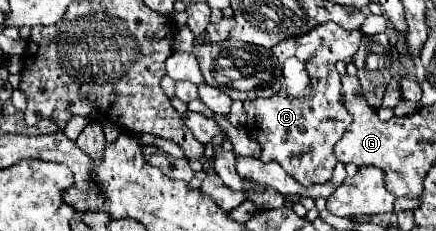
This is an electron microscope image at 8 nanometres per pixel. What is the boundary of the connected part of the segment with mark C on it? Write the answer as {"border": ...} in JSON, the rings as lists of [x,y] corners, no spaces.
{"border":[[[334,22],[316,26],[304,36],[290,38],[272,48],[280,62],[280,90],[270,98],[246,100],[248,114],[246,132],[262,146],[262,162],[278,162],[288,176],[302,186],[324,184],[332,178],[336,166],[334,144],[350,126],[350,114],[340,102],[342,82],[336,62],[354,56],[360,40],[360,30],[344,30]]]}

